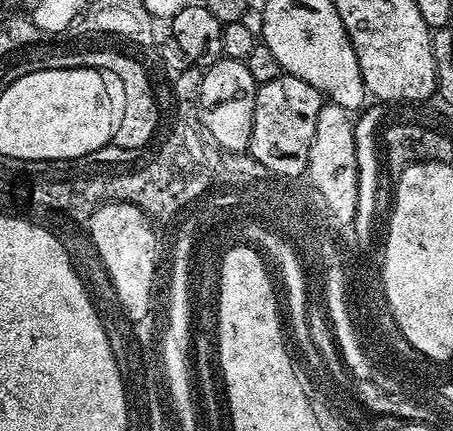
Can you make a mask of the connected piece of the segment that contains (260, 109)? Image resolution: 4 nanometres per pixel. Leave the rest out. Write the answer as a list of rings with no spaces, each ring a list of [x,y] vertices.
[[[281,73],[279,78],[256,87],[254,104],[254,128],[250,132],[247,153],[269,175],[281,174],[281,179],[296,178],[308,168],[310,144],[314,140],[314,124],[318,124],[318,112],[322,95],[306,80],[292,74]]]

